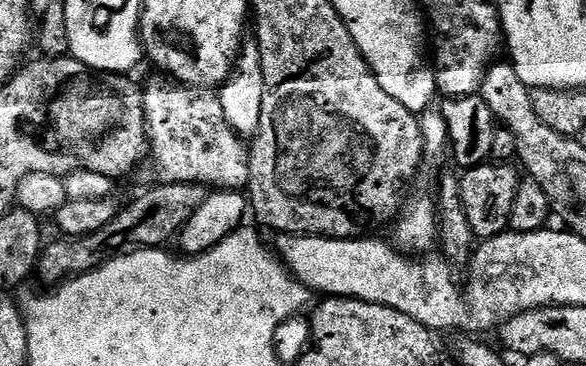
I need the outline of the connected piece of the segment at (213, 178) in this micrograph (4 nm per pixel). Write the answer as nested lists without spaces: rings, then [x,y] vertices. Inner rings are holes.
[[[169,83],[173,85],[153,85],[148,90],[144,90],[143,96],[145,99],[145,126],[149,132],[149,152],[151,154],[151,162],[157,168],[158,182],[166,185],[174,185],[175,183],[187,183],[188,185],[204,185],[210,190],[236,190],[245,191],[249,187],[249,149],[246,142],[242,138],[238,137],[237,133],[229,124],[223,113],[223,107],[221,106],[221,98],[217,95],[202,95],[200,92],[194,91],[189,87],[182,87],[177,83]]]

